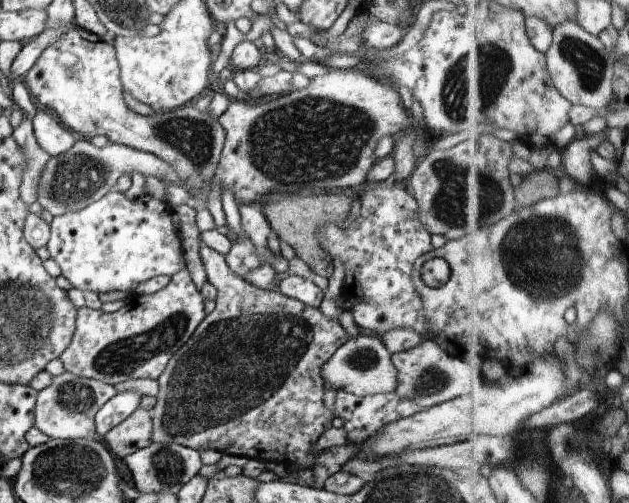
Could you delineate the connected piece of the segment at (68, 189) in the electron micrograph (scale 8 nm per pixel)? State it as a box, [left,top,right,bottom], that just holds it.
[36,140,186,216]

